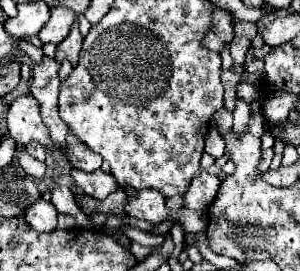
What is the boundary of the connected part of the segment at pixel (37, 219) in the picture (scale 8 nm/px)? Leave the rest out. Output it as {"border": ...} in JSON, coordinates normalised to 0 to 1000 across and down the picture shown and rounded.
{"border":[[[130,731],[117,738],[117,753],[103,753],[103,768],[90,768],[83,812],[123,856],[170,856],[190,834],[190,775],[170,745]]]}

